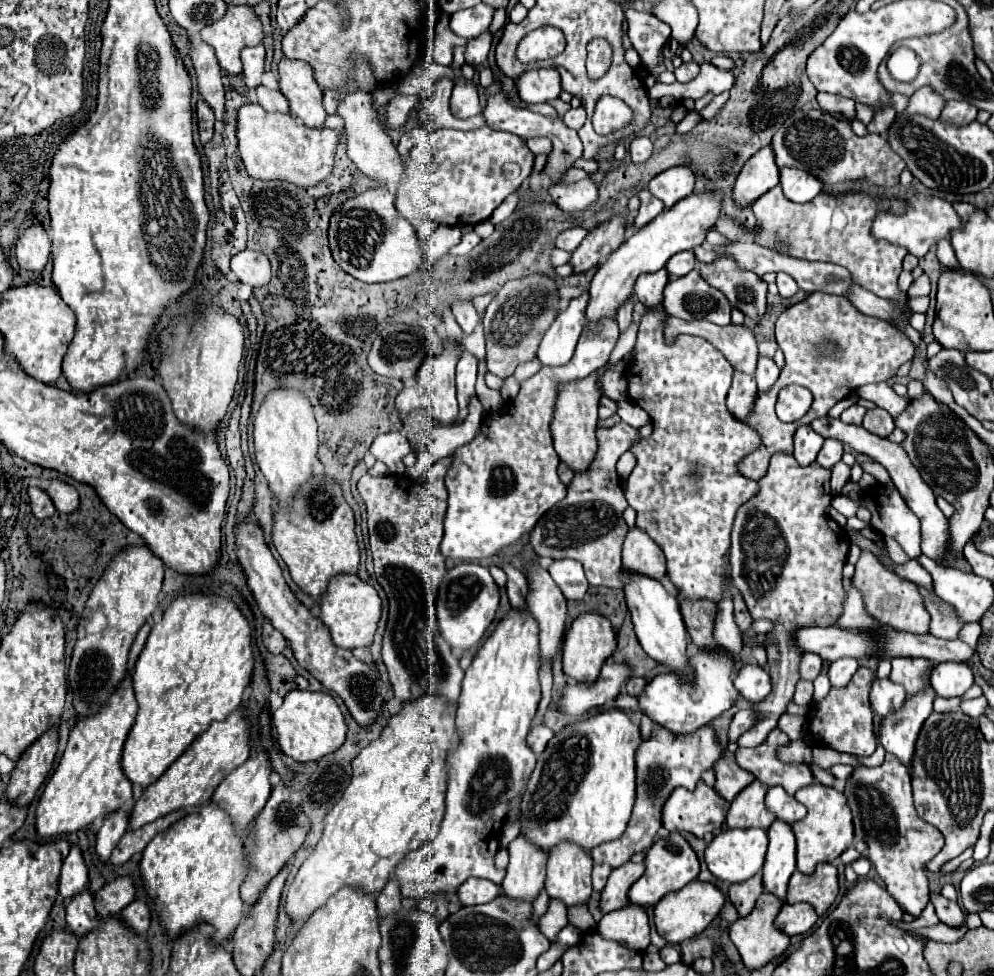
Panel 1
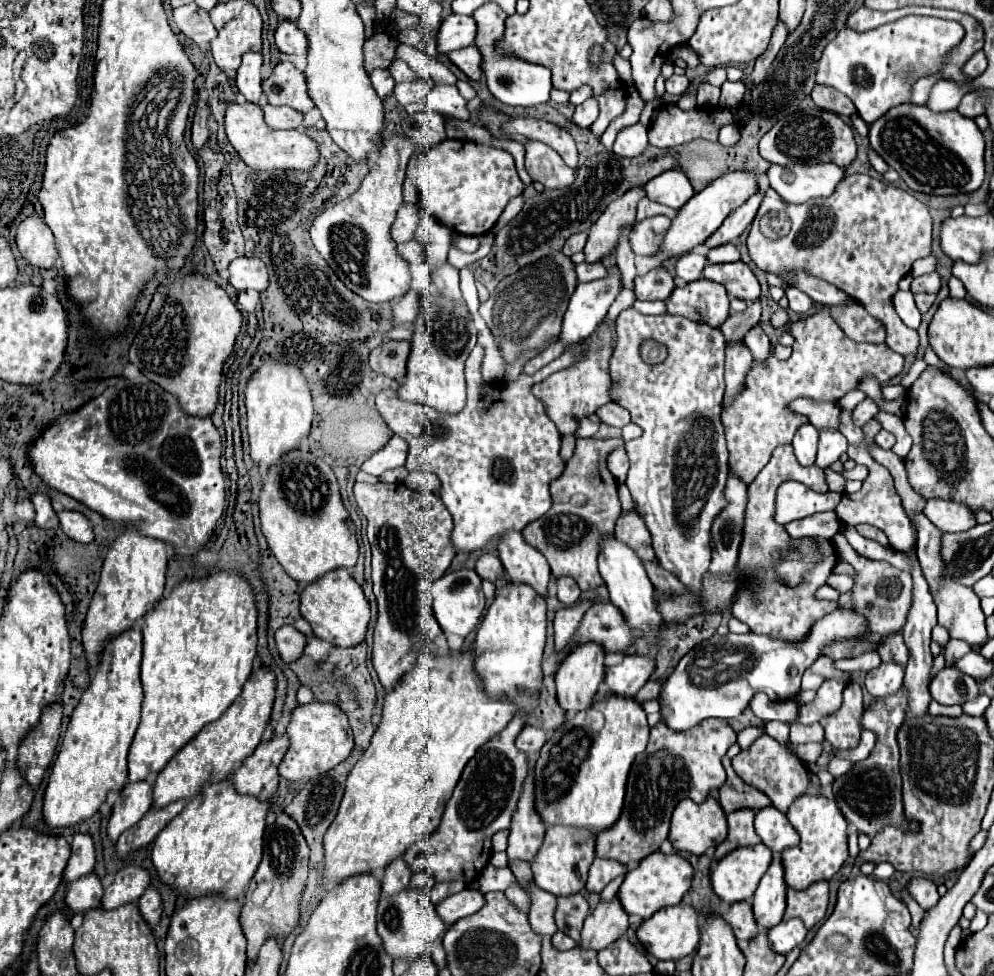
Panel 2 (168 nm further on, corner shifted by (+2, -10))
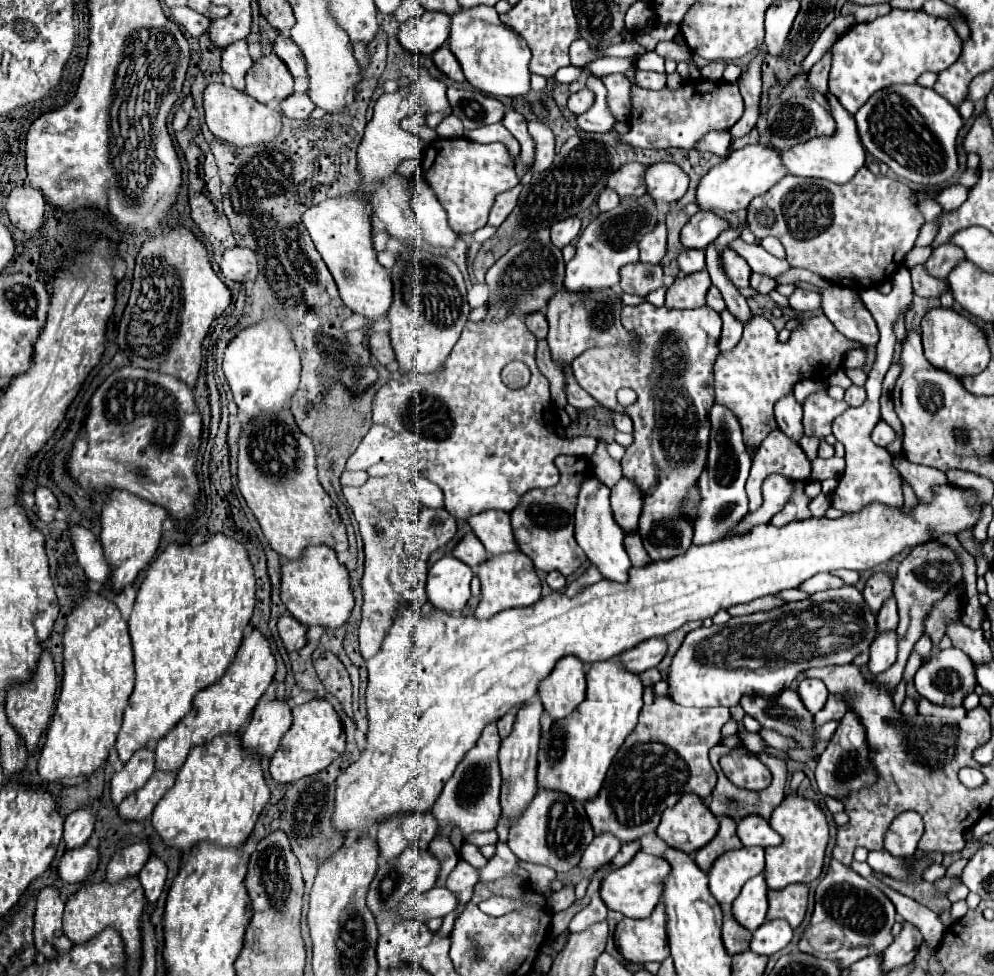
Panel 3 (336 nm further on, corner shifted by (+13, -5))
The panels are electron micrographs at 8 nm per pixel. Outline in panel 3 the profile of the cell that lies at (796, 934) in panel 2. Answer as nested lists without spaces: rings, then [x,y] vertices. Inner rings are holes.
[[[785,919],[765,921],[751,939],[751,951],[759,955],[773,955],[781,951],[793,937],[793,929]]]

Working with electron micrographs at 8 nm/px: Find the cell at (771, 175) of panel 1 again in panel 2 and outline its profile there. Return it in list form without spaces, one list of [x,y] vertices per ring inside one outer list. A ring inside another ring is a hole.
[[[760,188],[758,194],[754,194],[744,206],[736,208],[734,212],[728,214],[728,218],[724,220],[724,224],[716,230],[716,234],[712,234],[704,244],[706,248],[716,248],[716,246],[722,246],[722,244],[728,244],[728,242],[734,242],[754,220],[756,216],[756,210],[762,202],[762,196],[764,196],[764,190]]]

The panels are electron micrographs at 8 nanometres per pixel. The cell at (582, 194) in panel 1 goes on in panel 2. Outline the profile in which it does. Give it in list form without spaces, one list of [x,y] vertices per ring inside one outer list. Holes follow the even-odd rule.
[[[538,140],[526,142],[526,170],[528,170],[530,178],[542,182],[544,188],[566,188],[576,180],[576,172],[564,164],[564,160],[558,156],[558,152]]]

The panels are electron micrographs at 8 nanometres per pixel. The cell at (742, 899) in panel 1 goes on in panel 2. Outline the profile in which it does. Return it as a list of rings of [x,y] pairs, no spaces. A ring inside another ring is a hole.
[[[748,902],[732,904],[730,910],[724,914],[724,920],[734,928],[734,934],[738,940],[752,940],[752,936],[758,934],[758,926],[754,922],[752,906]]]

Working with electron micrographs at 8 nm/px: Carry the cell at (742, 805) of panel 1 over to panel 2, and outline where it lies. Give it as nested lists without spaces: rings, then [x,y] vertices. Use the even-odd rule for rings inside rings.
[[[738,810],[728,814],[728,836],[722,844],[716,846],[714,860],[724,858],[728,852],[742,848],[742,846],[756,846],[760,838],[754,832],[754,812],[752,810]]]

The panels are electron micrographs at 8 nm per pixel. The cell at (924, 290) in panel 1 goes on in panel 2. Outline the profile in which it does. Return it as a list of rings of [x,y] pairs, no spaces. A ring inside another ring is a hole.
[[[930,272],[930,274],[924,274],[924,276],[912,280],[912,292],[914,294],[918,294],[918,292],[936,294],[940,290],[940,284],[942,284],[940,274],[938,272]]]

